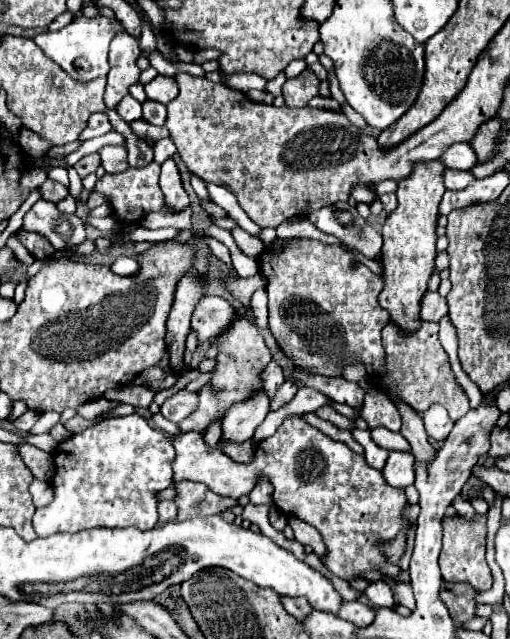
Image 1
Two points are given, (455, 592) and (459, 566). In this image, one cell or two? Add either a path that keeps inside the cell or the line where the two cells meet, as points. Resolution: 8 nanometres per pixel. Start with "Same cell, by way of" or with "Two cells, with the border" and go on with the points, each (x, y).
Two cells, with the border (443, 581), (447, 581), (450, 583), (467, 583), (468, 585), (470, 585), (470, 587), (473, 587), (479, 594)

